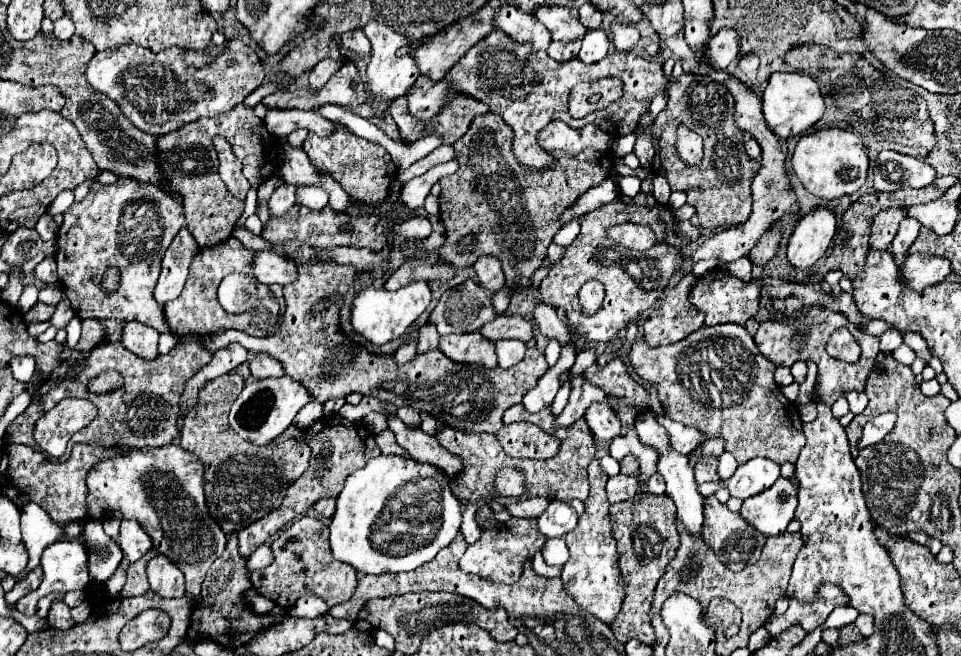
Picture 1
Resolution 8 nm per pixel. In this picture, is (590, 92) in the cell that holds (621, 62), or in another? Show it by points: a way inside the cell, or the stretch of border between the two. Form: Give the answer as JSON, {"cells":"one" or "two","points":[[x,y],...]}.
{"cells":"two","points":[[582,121],[585,116],[591,115],[594,111],[607,109],[612,103],[615,103],[622,97],[624,82],[617,77],[612,77]]}

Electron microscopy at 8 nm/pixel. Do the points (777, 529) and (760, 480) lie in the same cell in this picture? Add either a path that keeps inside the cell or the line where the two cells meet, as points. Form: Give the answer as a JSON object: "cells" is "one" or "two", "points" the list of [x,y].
{"cells":"two","points":[[743,500],[763,493],[766,489],[772,487],[781,476]]}

